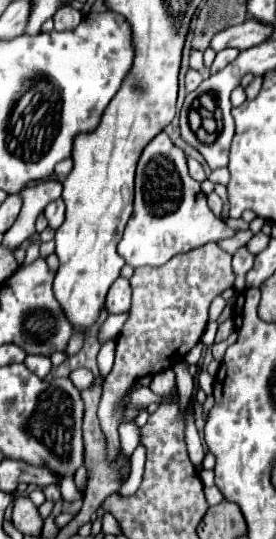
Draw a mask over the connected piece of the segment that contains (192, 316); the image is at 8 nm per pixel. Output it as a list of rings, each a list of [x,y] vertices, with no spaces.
[[[216,243],[202,245],[190,253],[178,253],[162,267],[142,267],[134,271],[130,279],[130,319],[124,323],[124,329],[116,339],[116,361],[104,381],[104,393],[98,407],[100,427],[110,441],[108,457],[114,459],[120,447],[118,425],[124,415],[122,401],[132,381],[146,375],[156,375],[162,369],[182,363],[186,353],[200,341],[200,335],[204,333],[212,299],[224,289],[232,289],[234,279],[232,255],[222,251]]]

